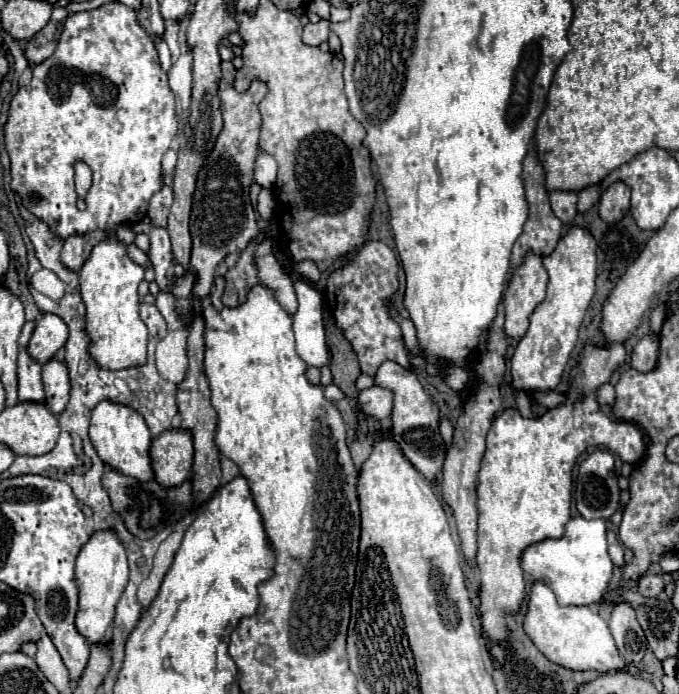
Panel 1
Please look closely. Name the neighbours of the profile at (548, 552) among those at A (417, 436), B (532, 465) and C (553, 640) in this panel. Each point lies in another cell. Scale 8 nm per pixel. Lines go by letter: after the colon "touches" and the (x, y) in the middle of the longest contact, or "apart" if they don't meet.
A: apart
B: touches (537, 543)
C: touches (557, 598)

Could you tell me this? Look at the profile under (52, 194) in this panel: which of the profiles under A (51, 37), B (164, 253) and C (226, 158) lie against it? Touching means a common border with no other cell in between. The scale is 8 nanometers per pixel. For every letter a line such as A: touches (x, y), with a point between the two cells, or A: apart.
A: touches (56, 43)
B: touches (138, 221)
C: apart

